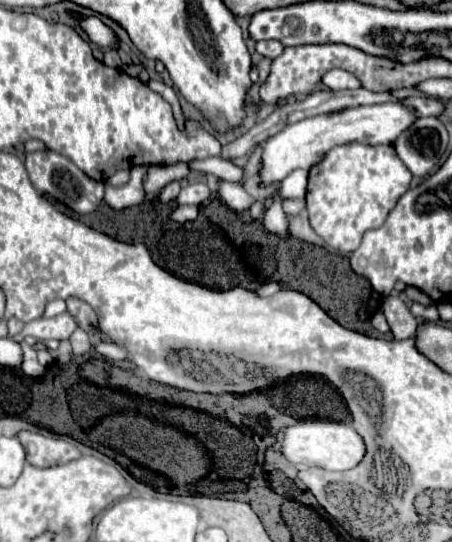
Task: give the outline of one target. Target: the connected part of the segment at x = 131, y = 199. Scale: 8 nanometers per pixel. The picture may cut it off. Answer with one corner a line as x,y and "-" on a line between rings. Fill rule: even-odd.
135,167
131,169
129,183
121,187
113,187
105,183
105,203
113,209
127,209
133,205
141,205
145,201
145,189
143,189
143,175
147,173
147,167

